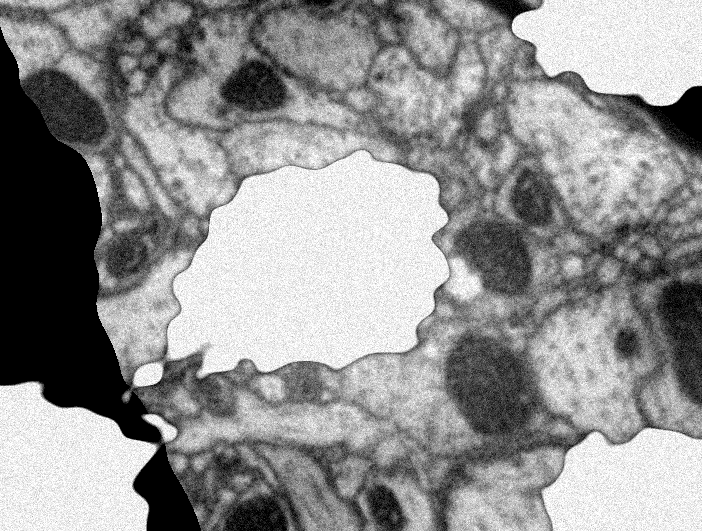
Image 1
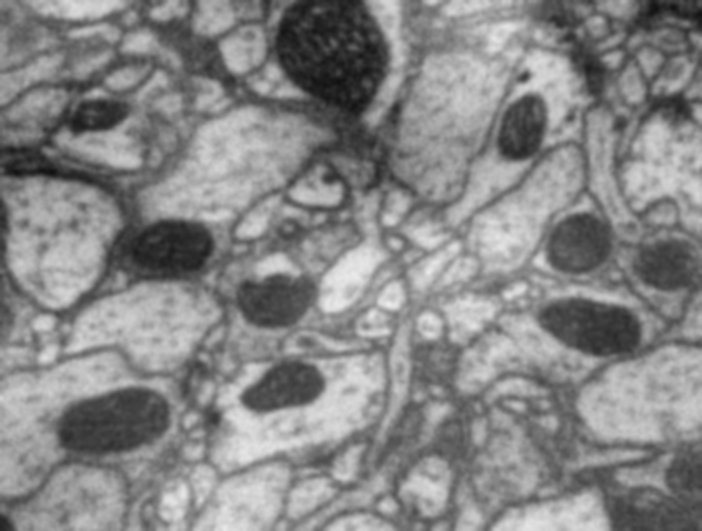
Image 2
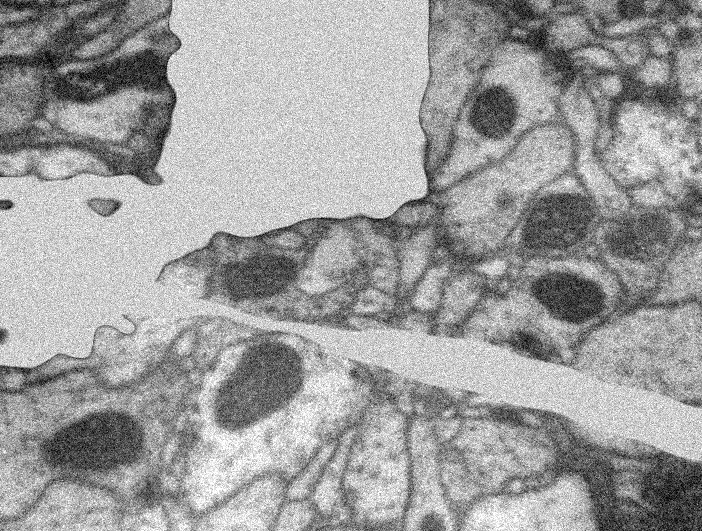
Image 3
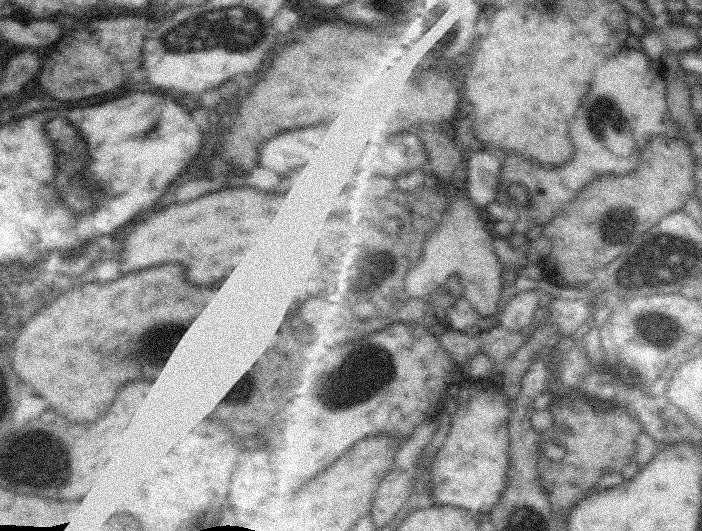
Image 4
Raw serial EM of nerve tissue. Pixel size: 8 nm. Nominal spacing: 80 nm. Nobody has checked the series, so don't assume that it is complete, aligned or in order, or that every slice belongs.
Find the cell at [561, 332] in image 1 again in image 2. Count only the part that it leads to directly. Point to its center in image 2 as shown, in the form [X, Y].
[158, 325]

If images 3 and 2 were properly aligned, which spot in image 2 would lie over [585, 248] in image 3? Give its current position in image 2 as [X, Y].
[608, 277]

